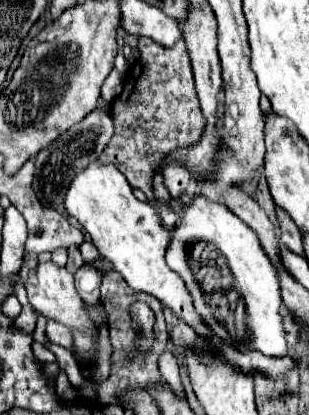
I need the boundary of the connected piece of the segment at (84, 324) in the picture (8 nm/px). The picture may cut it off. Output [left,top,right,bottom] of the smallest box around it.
[26,261,96,339]

